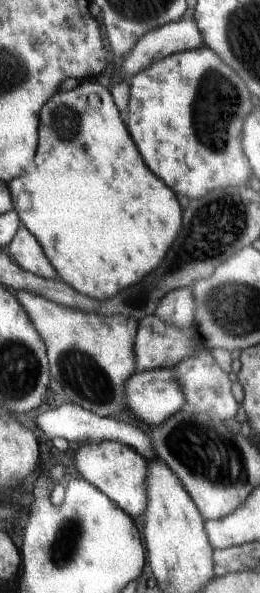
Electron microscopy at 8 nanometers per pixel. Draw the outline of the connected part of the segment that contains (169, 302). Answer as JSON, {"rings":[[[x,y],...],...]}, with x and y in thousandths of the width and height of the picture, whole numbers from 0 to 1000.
{"rings":[[[742,484],[669,489],[627,501],[600,531],[692,555],[754,550],[758,508]]]}

